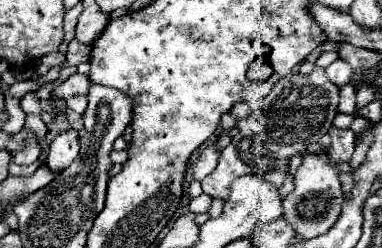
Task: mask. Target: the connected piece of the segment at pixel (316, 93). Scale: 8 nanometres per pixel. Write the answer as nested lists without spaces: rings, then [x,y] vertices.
[[[316,68],[312,74],[292,74],[278,80],[266,102],[270,102],[266,112],[252,110],[244,120],[236,122],[240,132],[222,150],[216,170],[202,180],[202,190],[212,198],[226,202],[230,184],[244,174],[266,174],[266,180],[280,188],[288,176],[290,158],[302,156],[308,144],[328,134],[338,108],[338,86],[326,78],[324,68]]]

